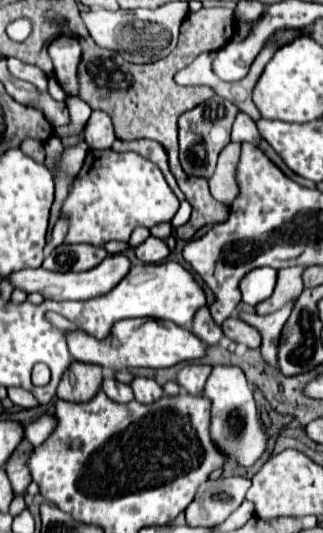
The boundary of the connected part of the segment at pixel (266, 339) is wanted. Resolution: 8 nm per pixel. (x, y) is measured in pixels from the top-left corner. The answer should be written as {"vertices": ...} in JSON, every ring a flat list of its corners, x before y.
{"vertices":[[295,299,285,303,285,307,281,307,279,311,275,313,269,313,269,315,257,315,257,313,239,313,239,317,253,325,261,337,263,337,263,343,261,343,261,355,265,357,267,363,277,363,277,345,279,345,279,335,283,331,283,325,287,323,291,311,293,311,293,305,295,305]]}

